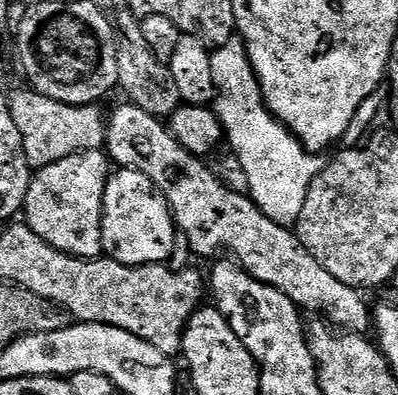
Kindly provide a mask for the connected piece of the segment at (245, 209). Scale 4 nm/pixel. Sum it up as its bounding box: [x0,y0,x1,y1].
[107,102,371,334]

